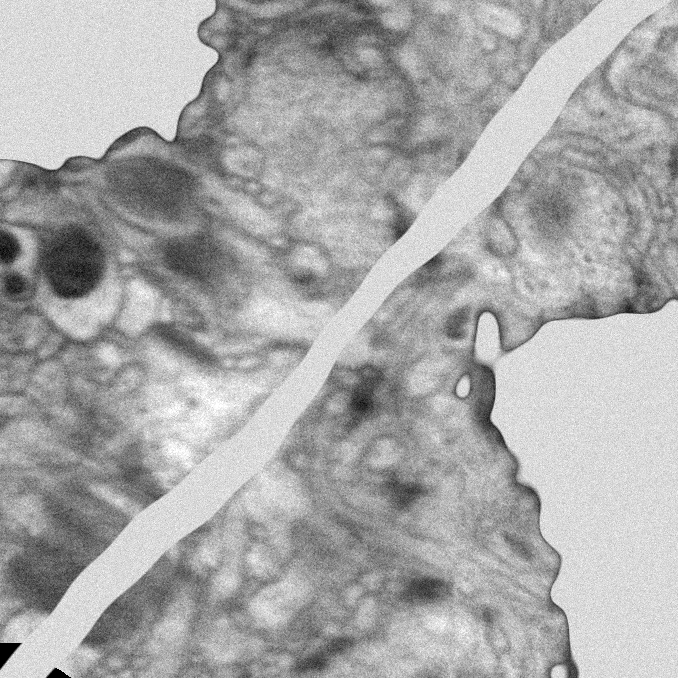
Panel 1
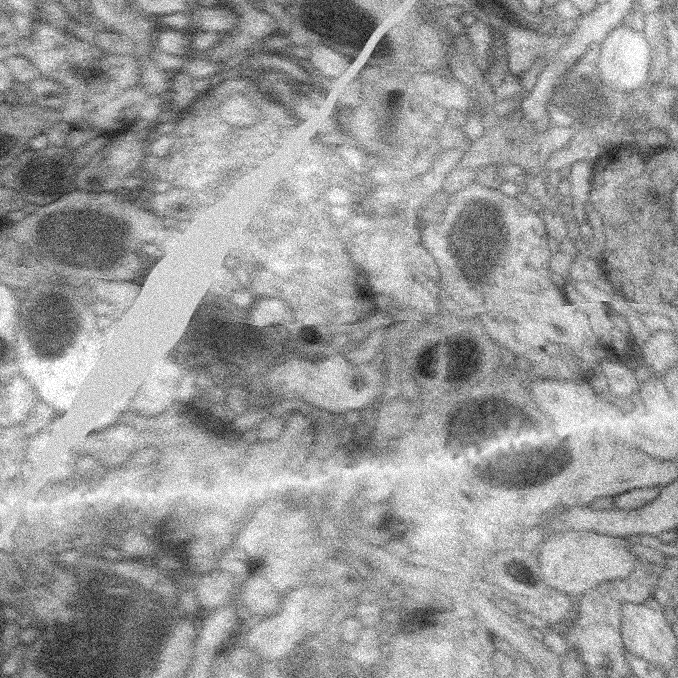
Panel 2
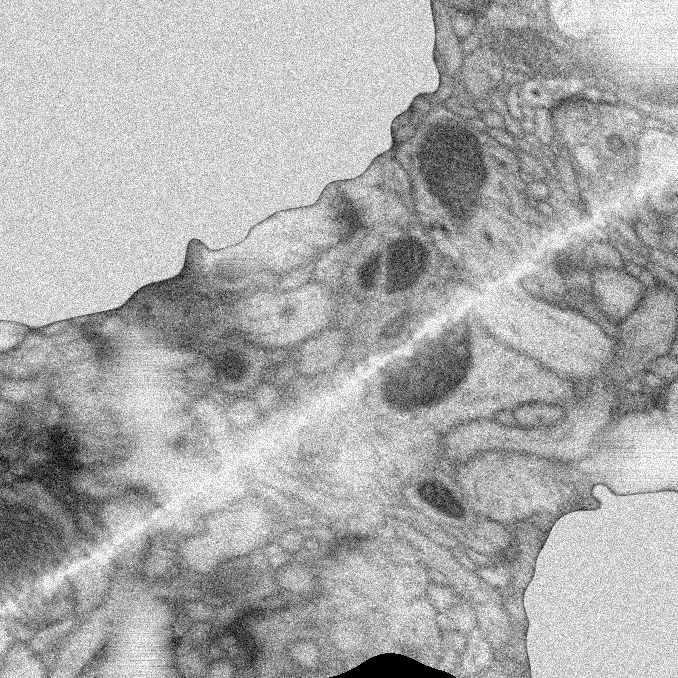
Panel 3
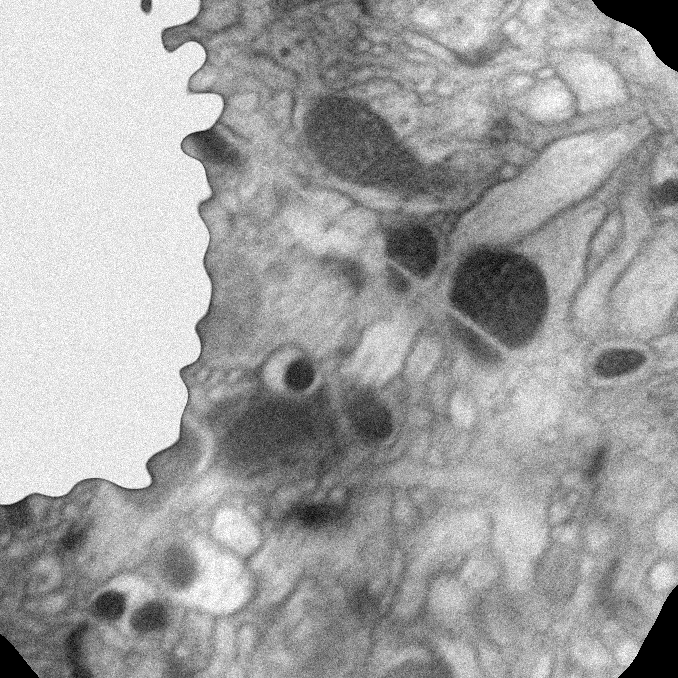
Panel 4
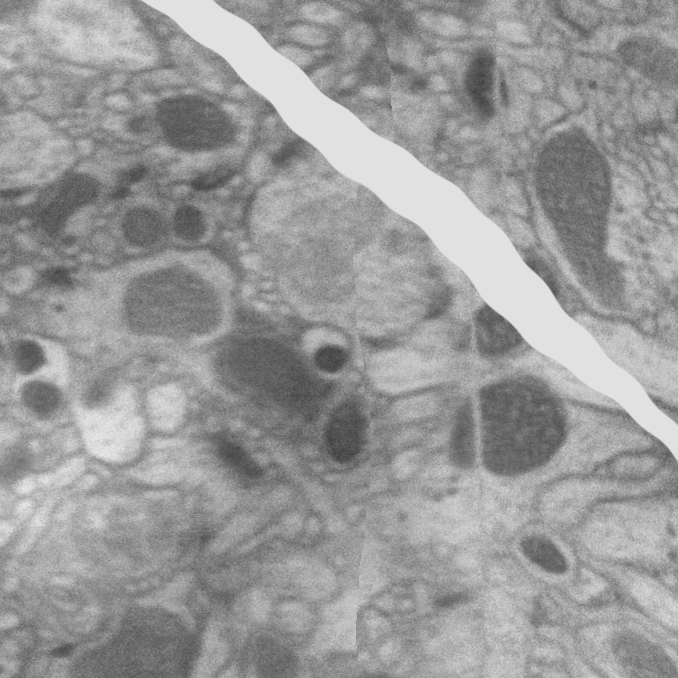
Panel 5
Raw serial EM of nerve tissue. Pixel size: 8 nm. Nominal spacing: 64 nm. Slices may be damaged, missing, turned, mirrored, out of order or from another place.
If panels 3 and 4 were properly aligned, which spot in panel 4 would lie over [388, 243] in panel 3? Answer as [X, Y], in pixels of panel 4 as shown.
[385, 253]

